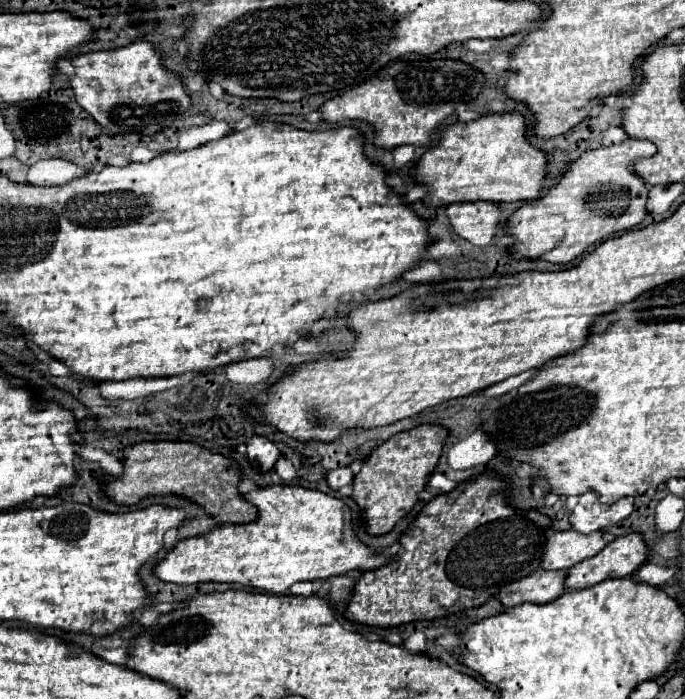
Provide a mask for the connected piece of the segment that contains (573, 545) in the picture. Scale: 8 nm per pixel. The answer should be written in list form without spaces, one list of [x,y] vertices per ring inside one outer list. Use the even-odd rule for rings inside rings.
[[[557,531],[545,543],[545,555],[541,557],[541,569],[569,569],[583,559],[597,555],[607,543],[601,531],[589,535],[577,535],[577,531]]]

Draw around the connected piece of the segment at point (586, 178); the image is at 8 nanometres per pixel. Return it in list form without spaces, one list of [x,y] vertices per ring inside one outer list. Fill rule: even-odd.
[[[629,137],[619,145],[599,147],[593,151],[611,151],[611,153],[605,153],[607,157],[595,157],[589,169],[587,151],[585,151],[577,161],[573,161],[563,171],[557,185],[553,185],[543,197],[523,203],[507,219],[507,233],[515,237],[515,243],[509,247],[509,253],[513,255],[513,259],[543,259],[557,265],[565,265],[567,261],[583,255],[595,243],[601,243],[613,235],[619,235],[621,231],[627,231],[645,219],[647,187],[637,175],[633,175],[631,163],[635,159],[651,157],[653,151],[657,151],[657,147],[653,147],[651,141]],[[603,199],[629,199],[631,201],[629,207],[633,211],[639,209],[639,221],[623,221],[623,217],[627,215],[603,217],[599,211],[587,209],[587,205]]]

